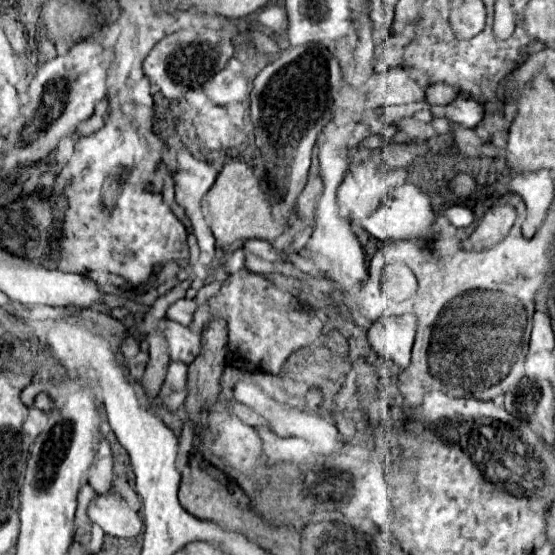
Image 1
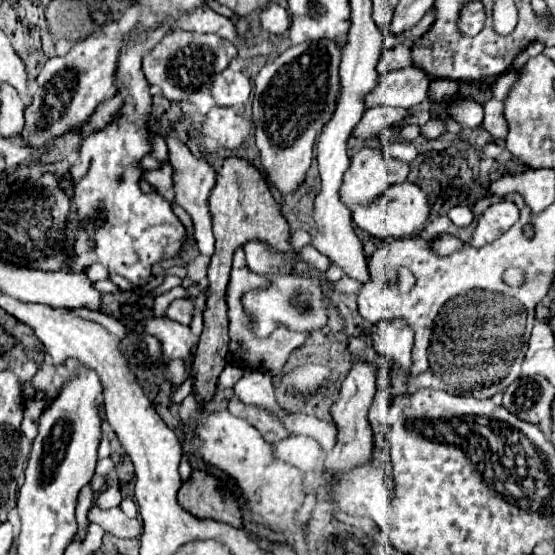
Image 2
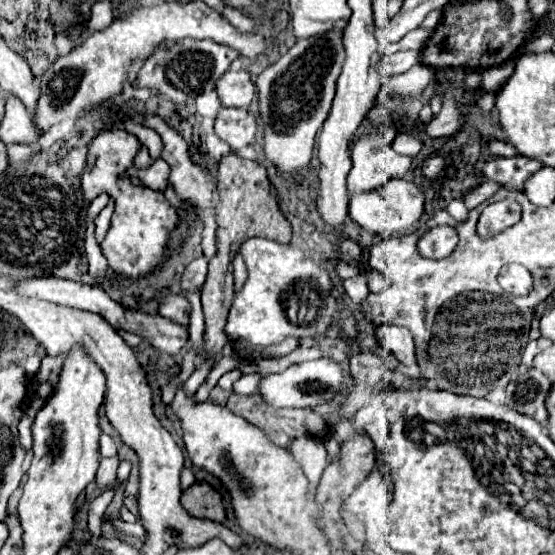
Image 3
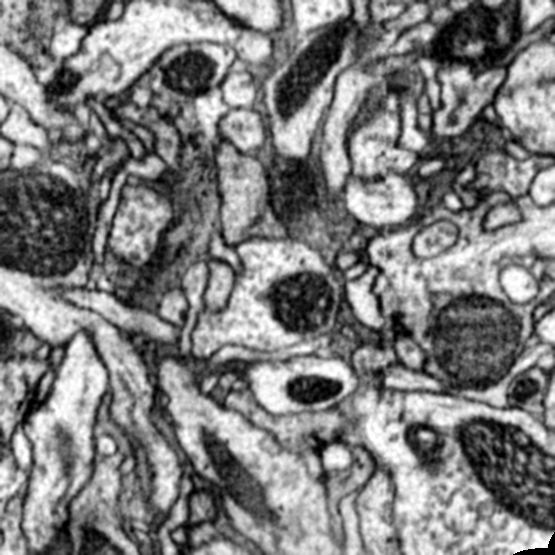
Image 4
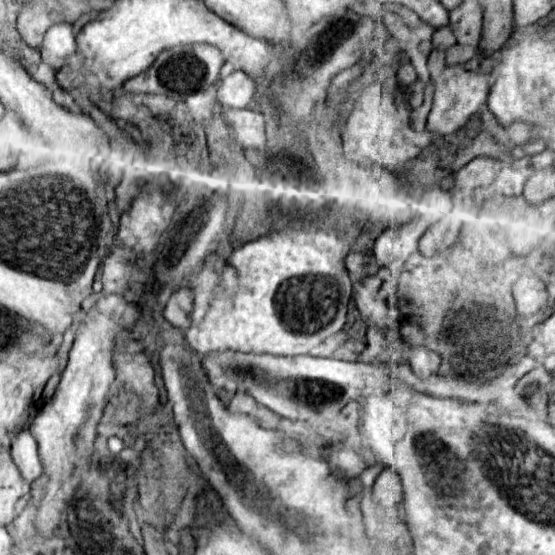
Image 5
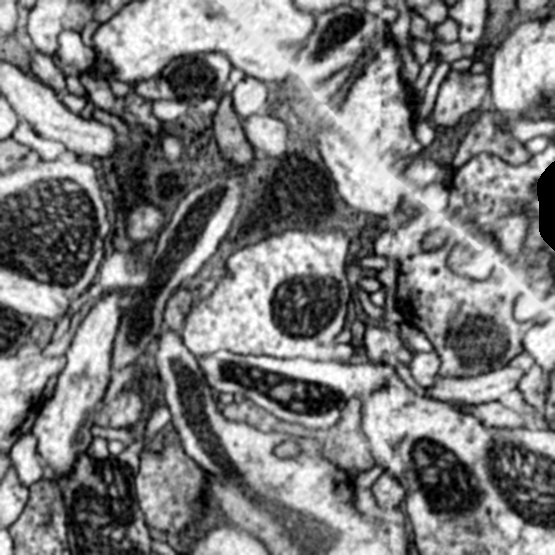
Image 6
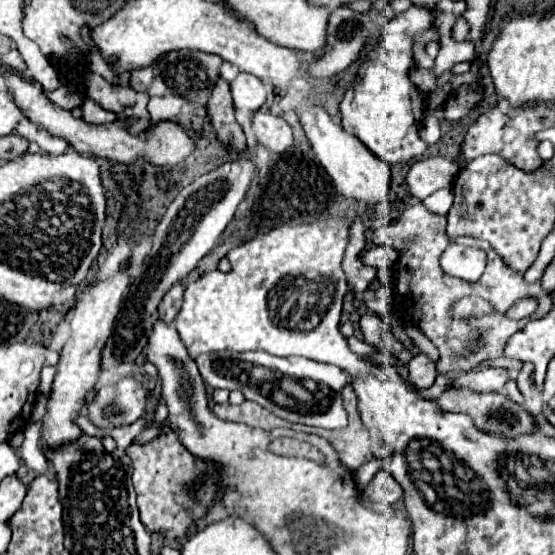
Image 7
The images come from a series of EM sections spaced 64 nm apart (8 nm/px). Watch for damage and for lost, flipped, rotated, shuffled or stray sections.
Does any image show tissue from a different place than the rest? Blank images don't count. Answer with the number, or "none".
none

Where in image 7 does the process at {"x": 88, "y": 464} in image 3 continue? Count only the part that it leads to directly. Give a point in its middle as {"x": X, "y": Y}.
{"x": 79, "y": 369}

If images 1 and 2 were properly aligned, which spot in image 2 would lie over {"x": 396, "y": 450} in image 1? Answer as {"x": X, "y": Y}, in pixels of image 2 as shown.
{"x": 396, "y": 450}

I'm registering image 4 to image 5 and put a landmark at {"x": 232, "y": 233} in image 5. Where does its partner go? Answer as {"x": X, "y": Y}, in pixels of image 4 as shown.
{"x": 226, "y": 232}

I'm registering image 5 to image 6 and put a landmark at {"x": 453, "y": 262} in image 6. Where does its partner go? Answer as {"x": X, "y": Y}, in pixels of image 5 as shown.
{"x": 454, "y": 259}

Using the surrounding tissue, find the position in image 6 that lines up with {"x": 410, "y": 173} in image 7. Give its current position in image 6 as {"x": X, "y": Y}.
{"x": 404, "y": 171}

